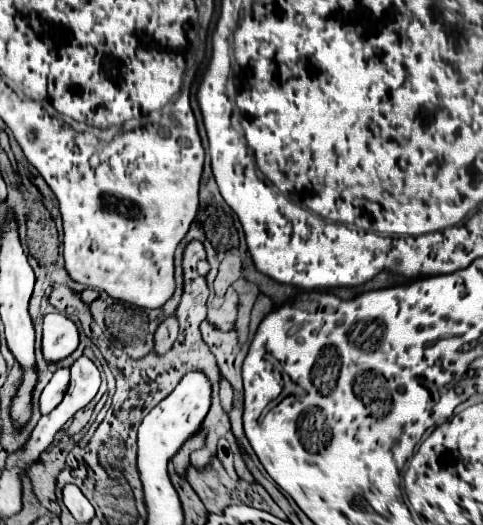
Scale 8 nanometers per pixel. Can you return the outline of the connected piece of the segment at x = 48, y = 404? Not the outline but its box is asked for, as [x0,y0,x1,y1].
[39,368,69,414]

